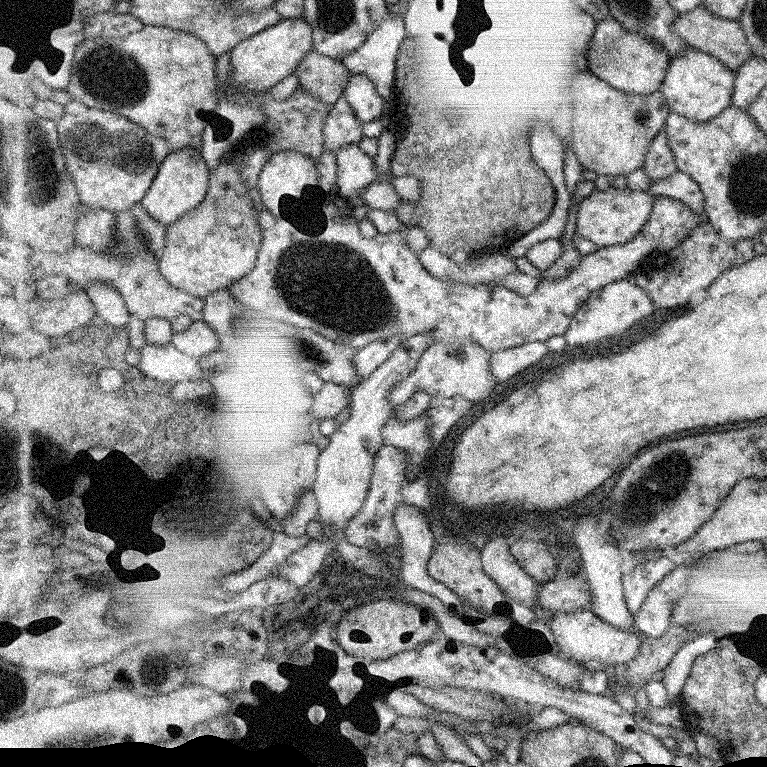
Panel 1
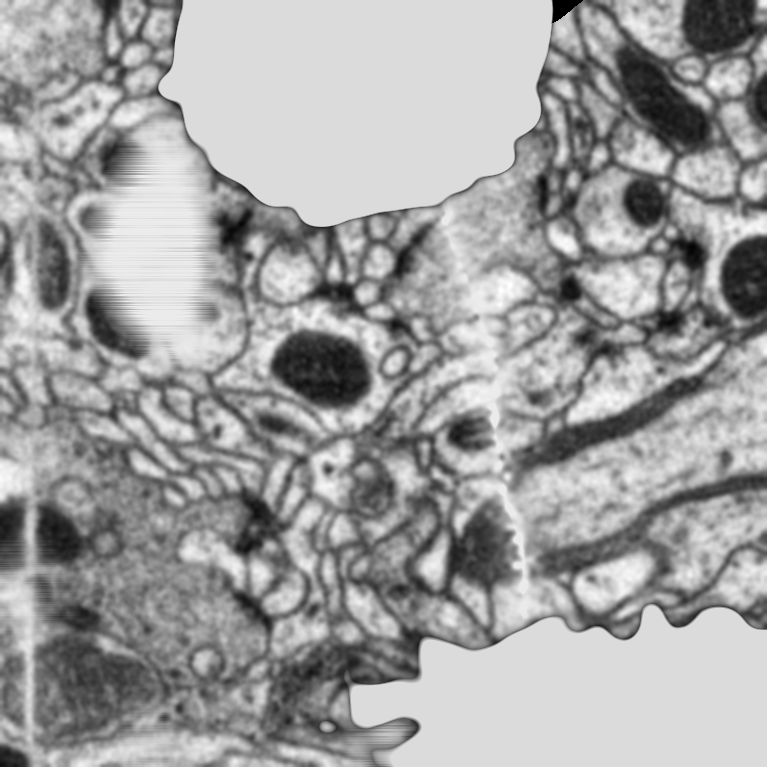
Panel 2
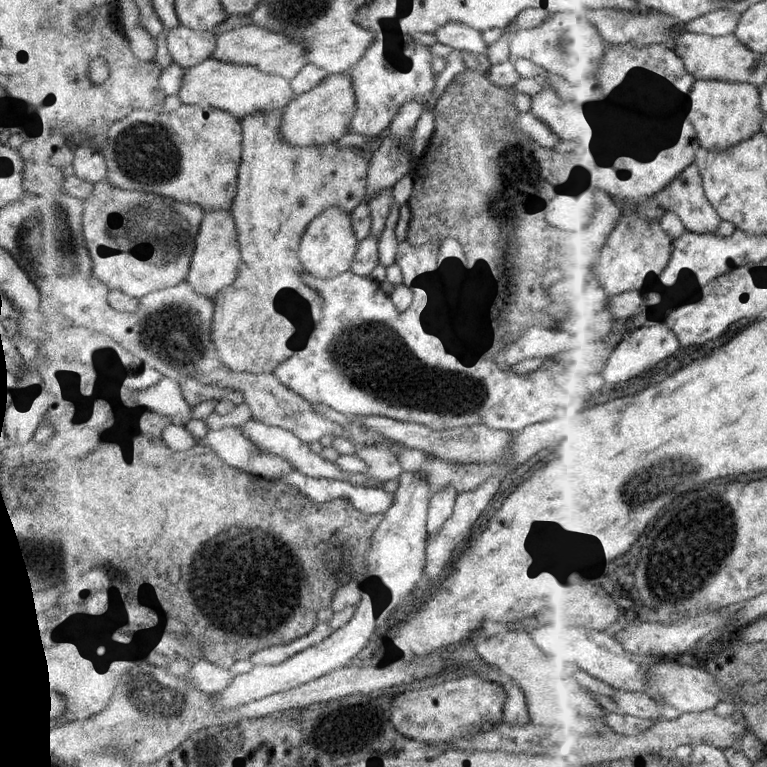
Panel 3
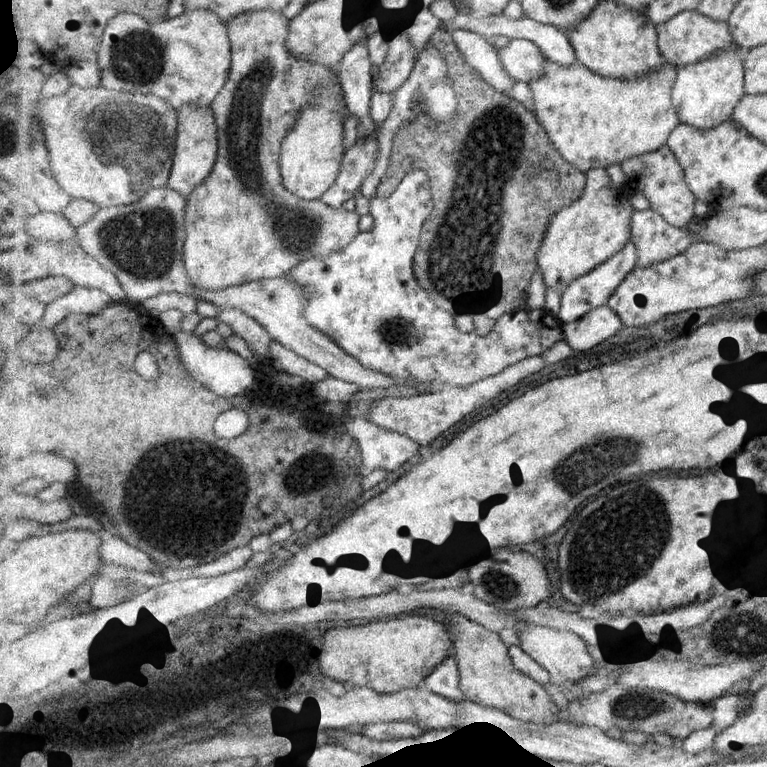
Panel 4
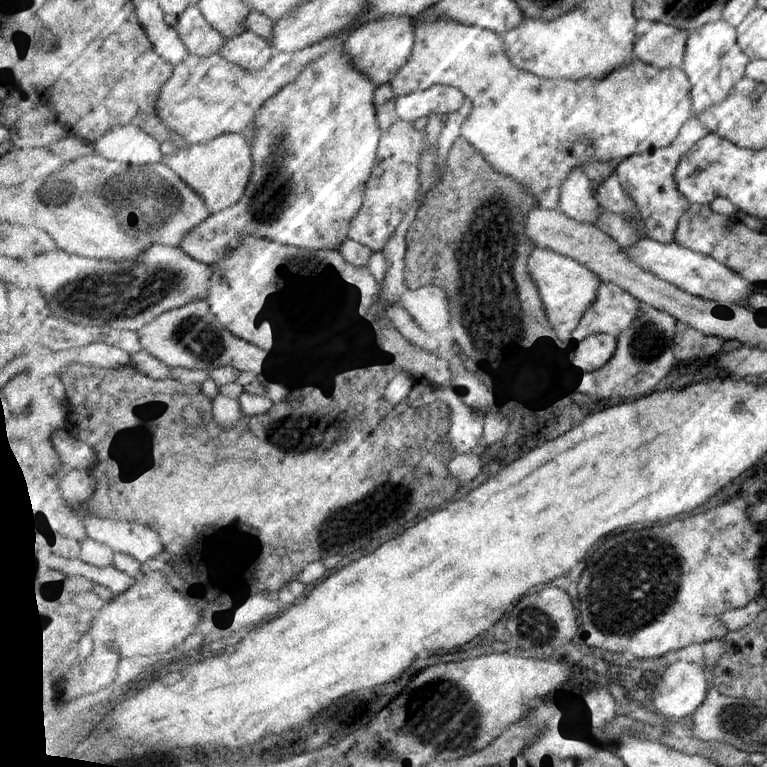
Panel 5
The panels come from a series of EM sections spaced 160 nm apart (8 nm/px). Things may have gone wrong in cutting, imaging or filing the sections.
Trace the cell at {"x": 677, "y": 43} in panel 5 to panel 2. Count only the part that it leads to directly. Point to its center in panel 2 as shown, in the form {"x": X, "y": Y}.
{"x": 743, "y": 131}

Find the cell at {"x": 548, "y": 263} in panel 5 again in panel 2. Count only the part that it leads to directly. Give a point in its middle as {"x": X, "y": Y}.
{"x": 632, "y": 289}

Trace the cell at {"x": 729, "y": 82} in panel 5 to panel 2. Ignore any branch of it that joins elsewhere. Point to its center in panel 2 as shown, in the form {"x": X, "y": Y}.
{"x": 714, "y": 174}

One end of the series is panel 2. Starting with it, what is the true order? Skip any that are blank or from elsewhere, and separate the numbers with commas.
2, 1, 3, 4, 5

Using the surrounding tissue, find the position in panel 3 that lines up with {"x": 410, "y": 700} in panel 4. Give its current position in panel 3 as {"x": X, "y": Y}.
{"x": 493, "y": 761}

